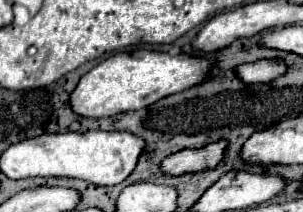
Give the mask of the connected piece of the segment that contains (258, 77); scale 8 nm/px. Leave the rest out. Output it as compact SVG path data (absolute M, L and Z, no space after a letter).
M281 57L273 59L259 59L253 63L243 63L235 67L235 75L245 81L245 85L255 85L261 81L273 81L273 77L281 77L281 73L287 73L287 63Z

